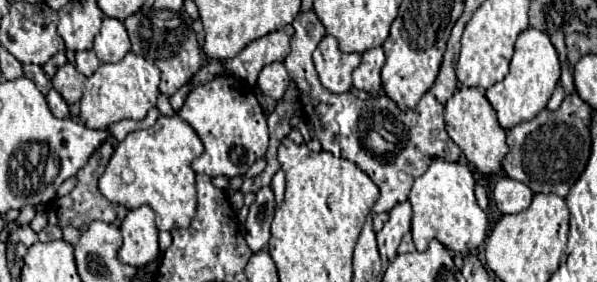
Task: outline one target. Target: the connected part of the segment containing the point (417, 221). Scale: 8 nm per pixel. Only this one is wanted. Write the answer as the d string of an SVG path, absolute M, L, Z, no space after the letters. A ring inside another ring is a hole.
M435 159L429 165L429 169L415 179L409 195L409 203L413 205L413 221L411 221L413 243L419 251L425 251L429 241L437 239L447 249L465 255L471 249L477 249L485 241L487 215L477 205L473 187L475 187L475 179L467 165L447 163L439 159Z

